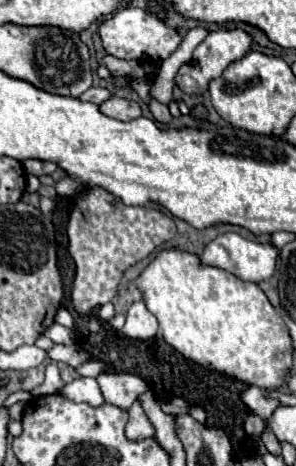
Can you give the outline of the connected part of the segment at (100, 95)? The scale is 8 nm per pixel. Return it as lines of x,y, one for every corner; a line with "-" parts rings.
93,86
93,88
89,88
87,92
83,92
79,98
93,98
93,104
101,104
101,102
105,102
105,100
109,100
111,98
111,92
107,90
107,88
101,88
101,86

